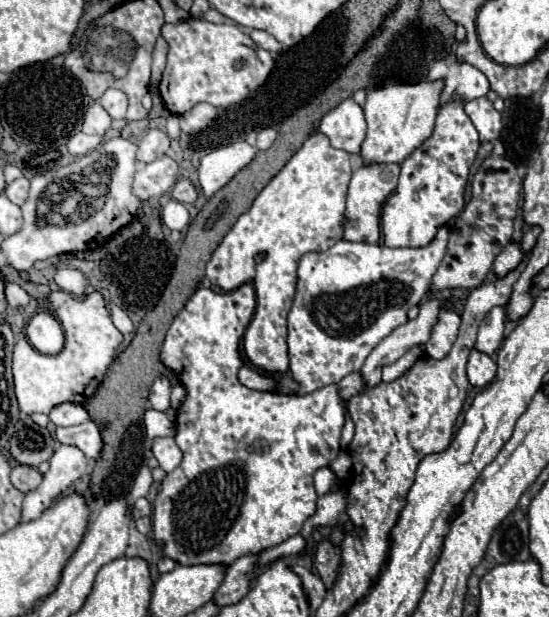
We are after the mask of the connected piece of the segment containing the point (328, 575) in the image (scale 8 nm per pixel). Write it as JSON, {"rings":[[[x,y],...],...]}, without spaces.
{"rings":[[[321,541],[315,555],[315,567],[327,589],[333,587],[339,565],[341,565],[341,549],[335,547],[331,541]]]}

